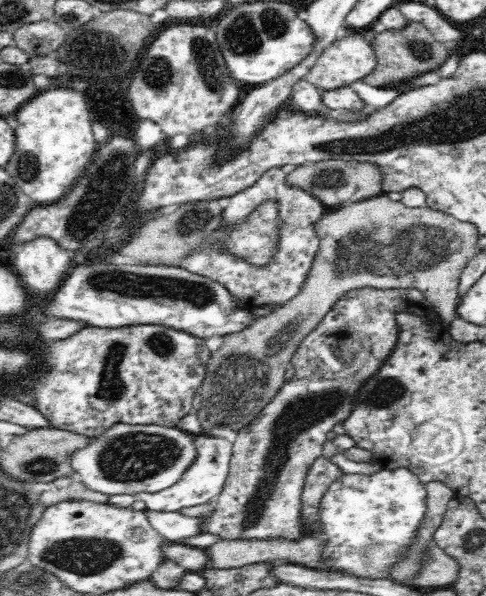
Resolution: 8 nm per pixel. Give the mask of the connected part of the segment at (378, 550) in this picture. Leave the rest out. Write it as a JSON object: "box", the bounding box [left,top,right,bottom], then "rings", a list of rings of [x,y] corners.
{"box":[320,467,427,579],"rings":[[[384,467],[381,471],[371,474],[345,474],[339,480],[333,481],[327,492],[324,494],[320,504],[321,520],[323,520],[323,532],[320,535],[327,540],[327,548],[325,548],[325,557],[327,562],[325,568],[331,571],[344,572],[353,576],[369,579],[390,579],[389,566],[393,566],[395,562],[399,562],[406,558],[407,548],[413,543],[415,534],[418,532],[421,519],[424,518],[427,504],[427,491],[425,485],[420,478],[407,468],[391,469]]]}

